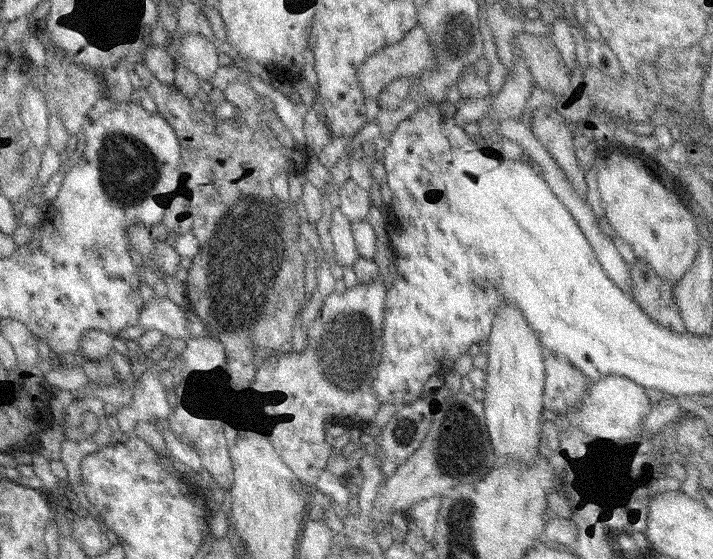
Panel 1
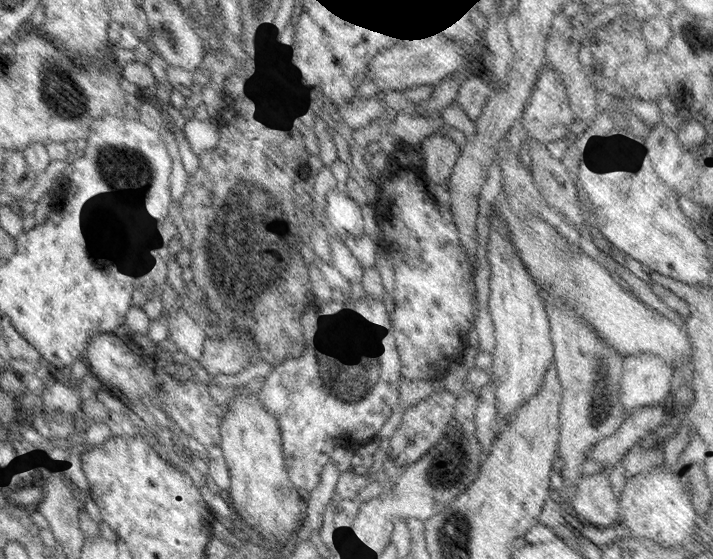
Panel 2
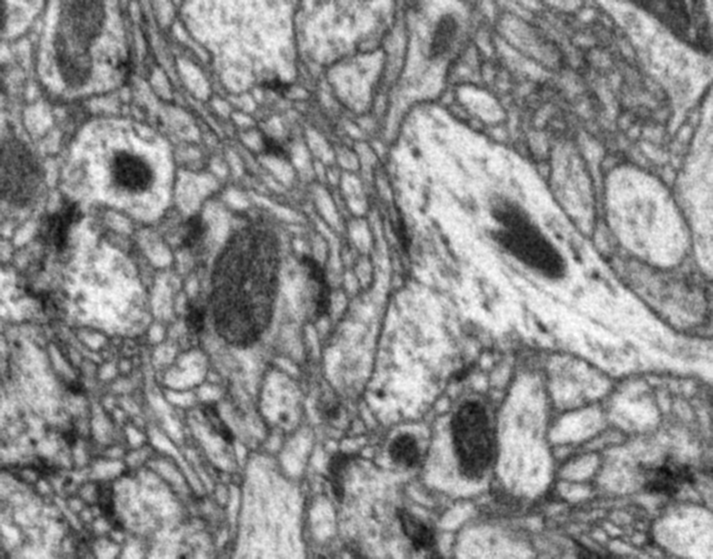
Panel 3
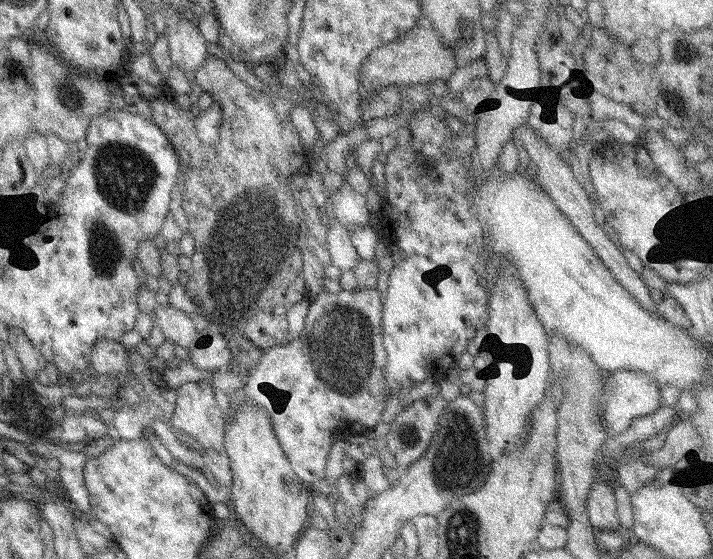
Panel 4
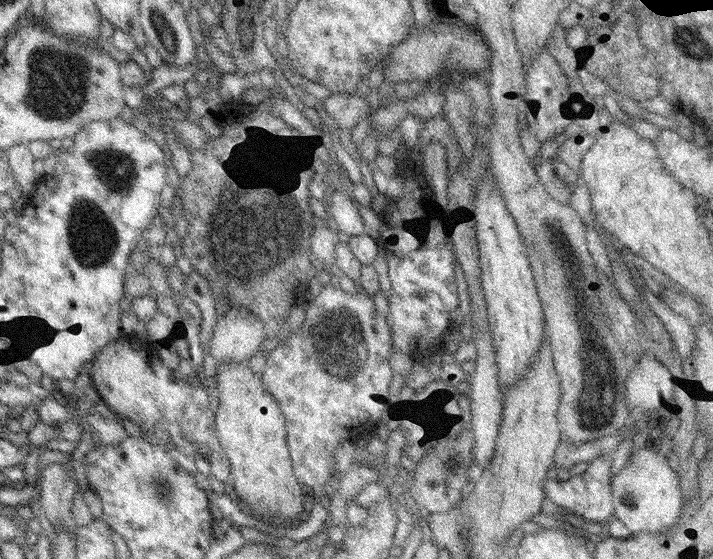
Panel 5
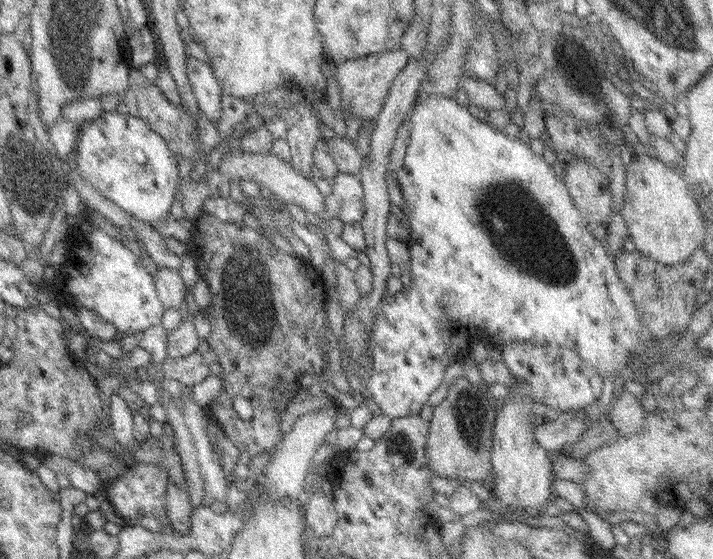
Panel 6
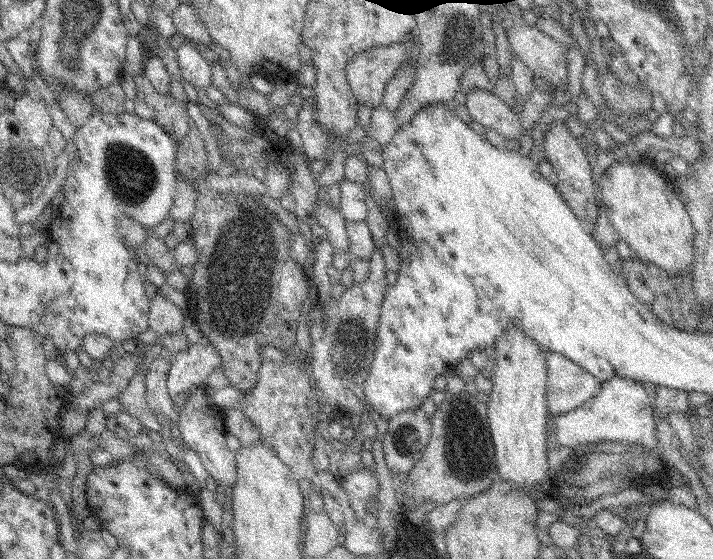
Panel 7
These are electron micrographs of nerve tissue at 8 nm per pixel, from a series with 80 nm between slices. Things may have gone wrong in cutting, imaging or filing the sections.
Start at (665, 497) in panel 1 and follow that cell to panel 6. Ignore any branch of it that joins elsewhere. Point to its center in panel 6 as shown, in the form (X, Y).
(704, 547)

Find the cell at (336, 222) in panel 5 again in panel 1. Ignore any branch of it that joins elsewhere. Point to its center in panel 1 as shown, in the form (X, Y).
(353, 202)

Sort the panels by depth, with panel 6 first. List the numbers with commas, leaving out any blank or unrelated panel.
6, 3, 7, 1, 4, 2, 5

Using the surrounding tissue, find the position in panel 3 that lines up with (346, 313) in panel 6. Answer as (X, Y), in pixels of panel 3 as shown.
(346, 320)

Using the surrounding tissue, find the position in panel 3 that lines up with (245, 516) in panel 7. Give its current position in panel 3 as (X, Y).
(249, 507)

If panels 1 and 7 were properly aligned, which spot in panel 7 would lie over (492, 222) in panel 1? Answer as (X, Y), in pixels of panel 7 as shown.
(494, 224)

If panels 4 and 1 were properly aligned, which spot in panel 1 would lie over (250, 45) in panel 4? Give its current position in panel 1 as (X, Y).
(262, 53)

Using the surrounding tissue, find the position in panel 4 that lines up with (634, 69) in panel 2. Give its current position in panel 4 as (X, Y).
(623, 77)

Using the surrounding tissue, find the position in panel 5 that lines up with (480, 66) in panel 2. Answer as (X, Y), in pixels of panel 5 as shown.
(483, 63)

